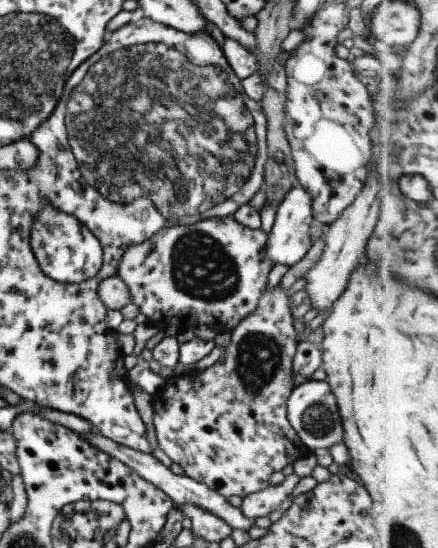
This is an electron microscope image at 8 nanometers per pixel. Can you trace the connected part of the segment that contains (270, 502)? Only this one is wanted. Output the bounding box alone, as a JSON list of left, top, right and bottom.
[238,473,299,520]

